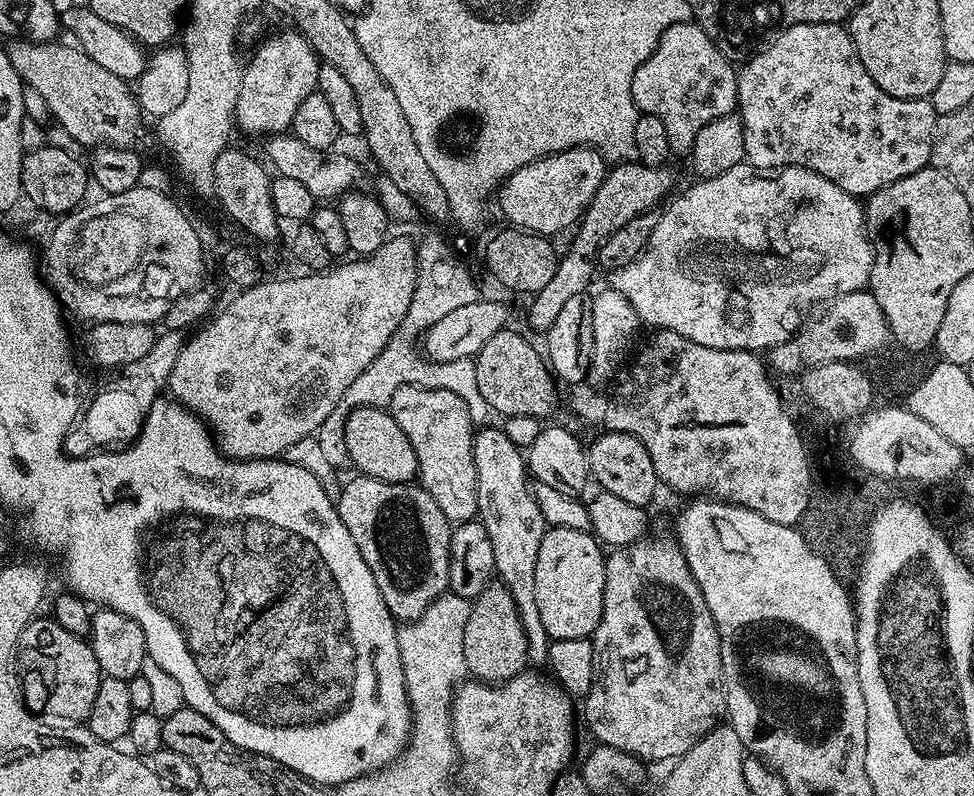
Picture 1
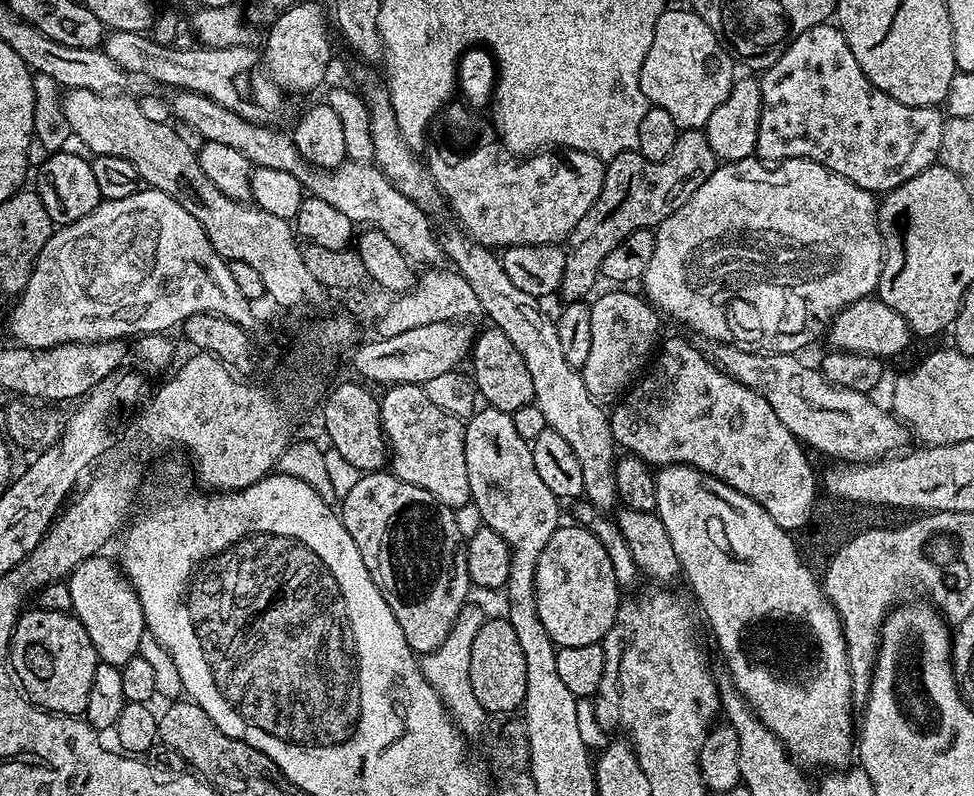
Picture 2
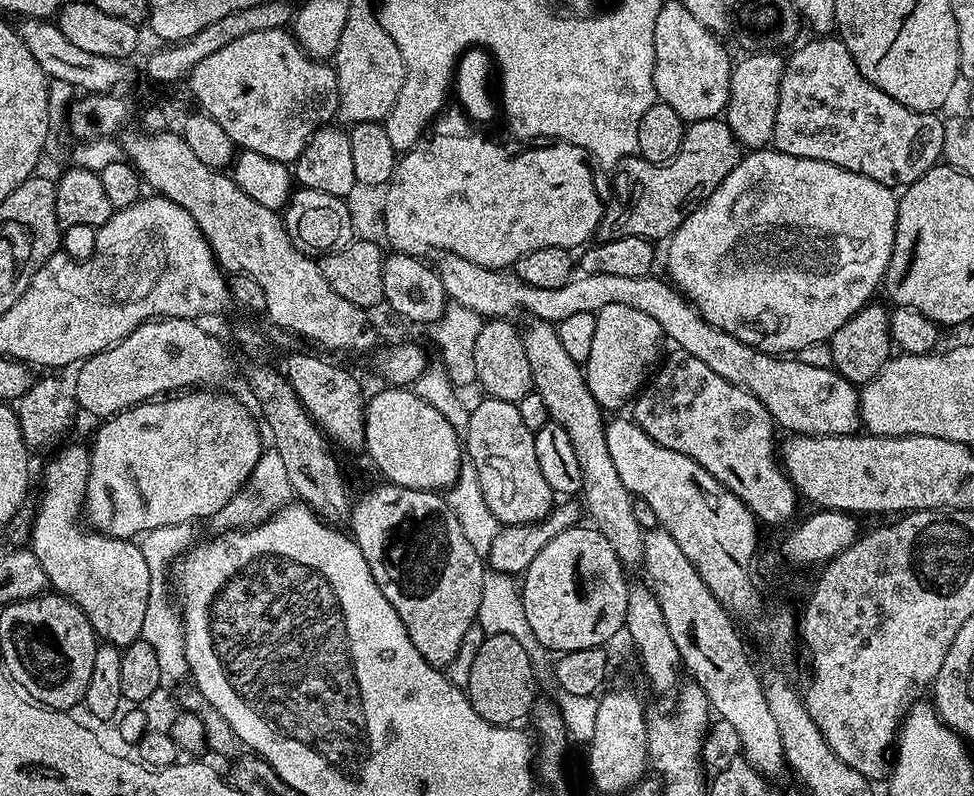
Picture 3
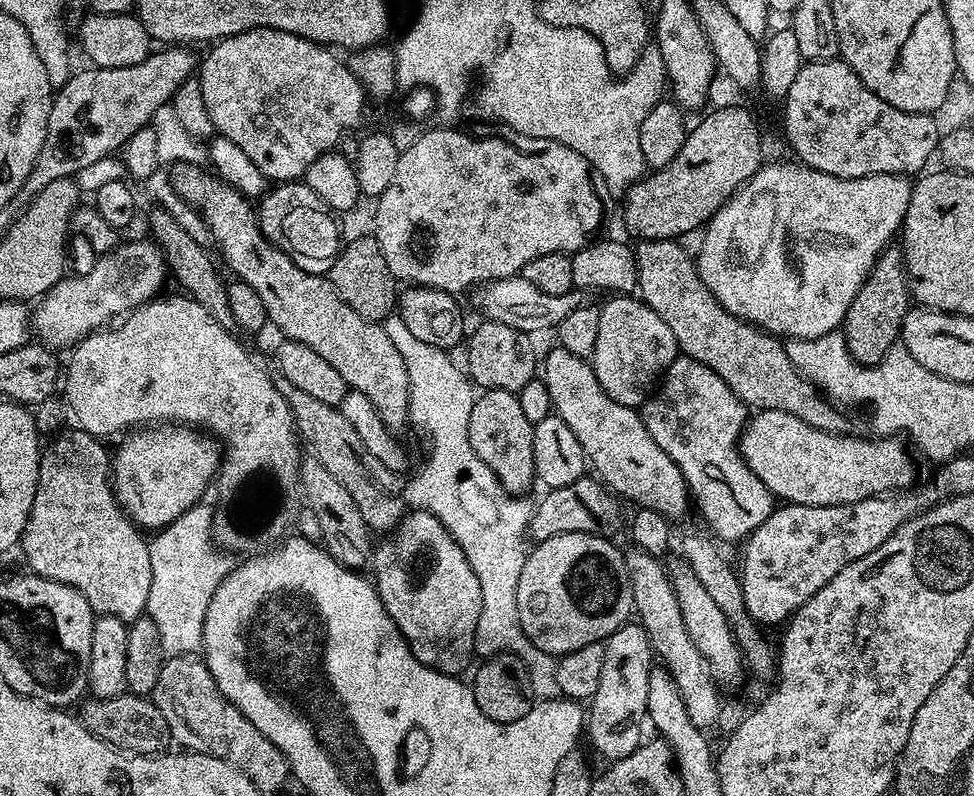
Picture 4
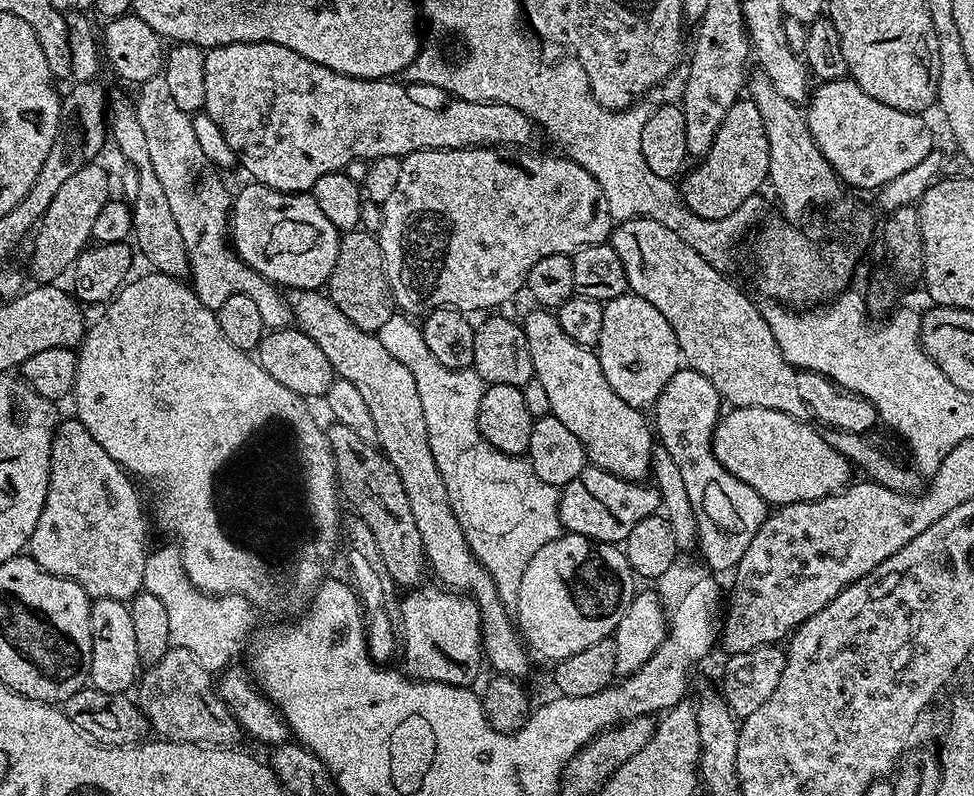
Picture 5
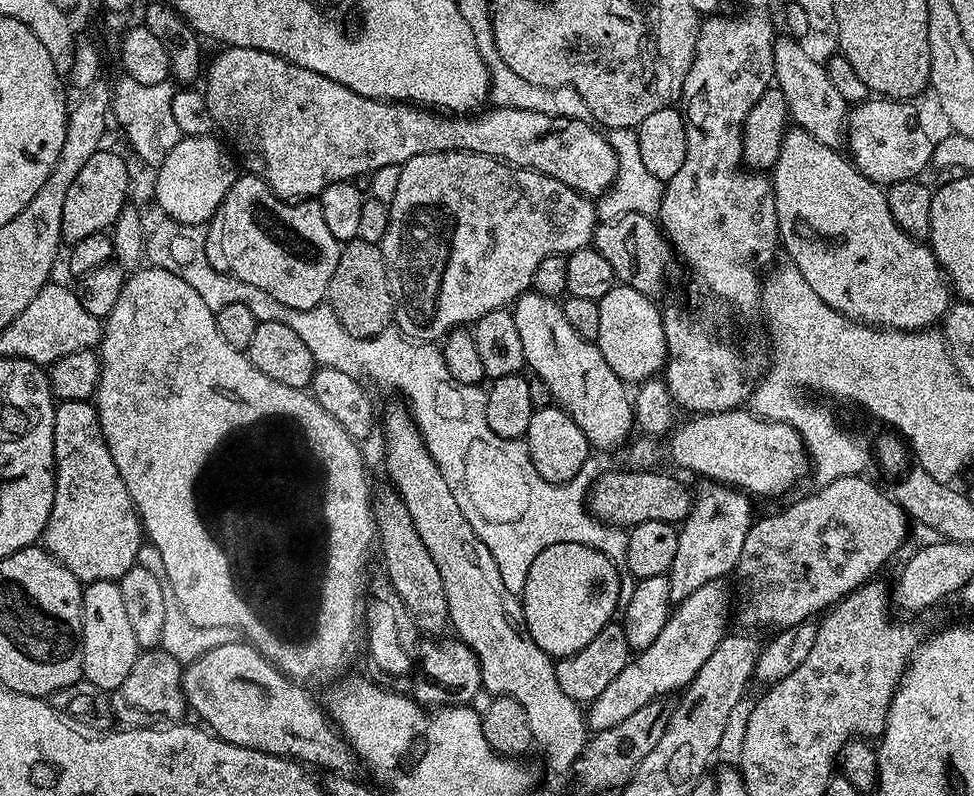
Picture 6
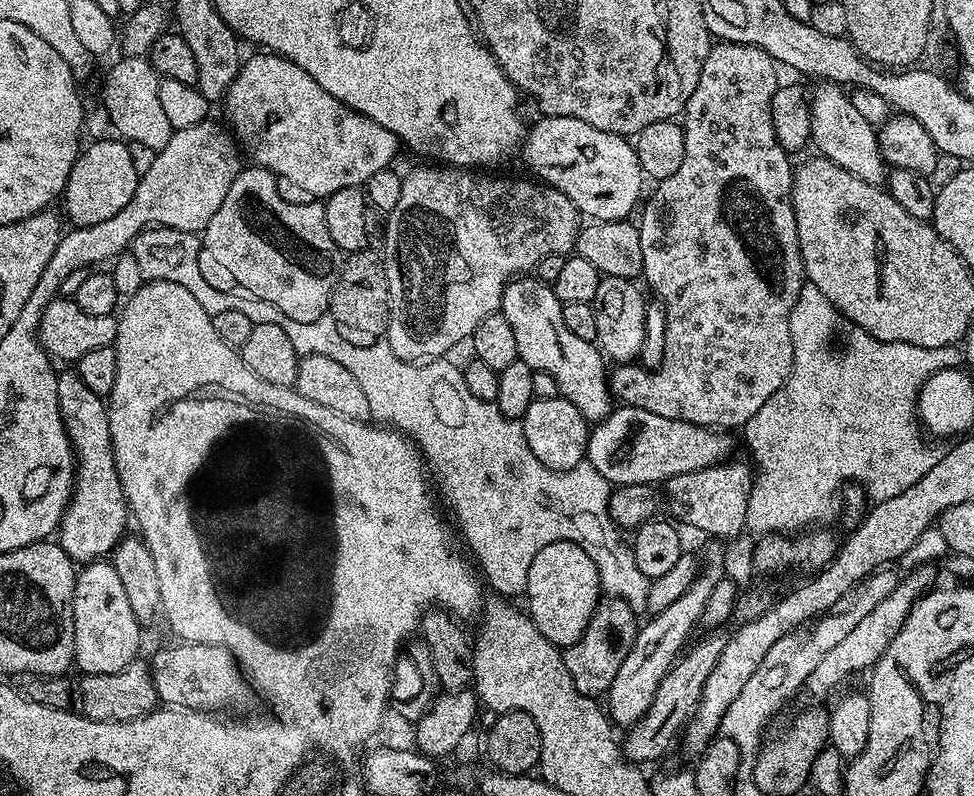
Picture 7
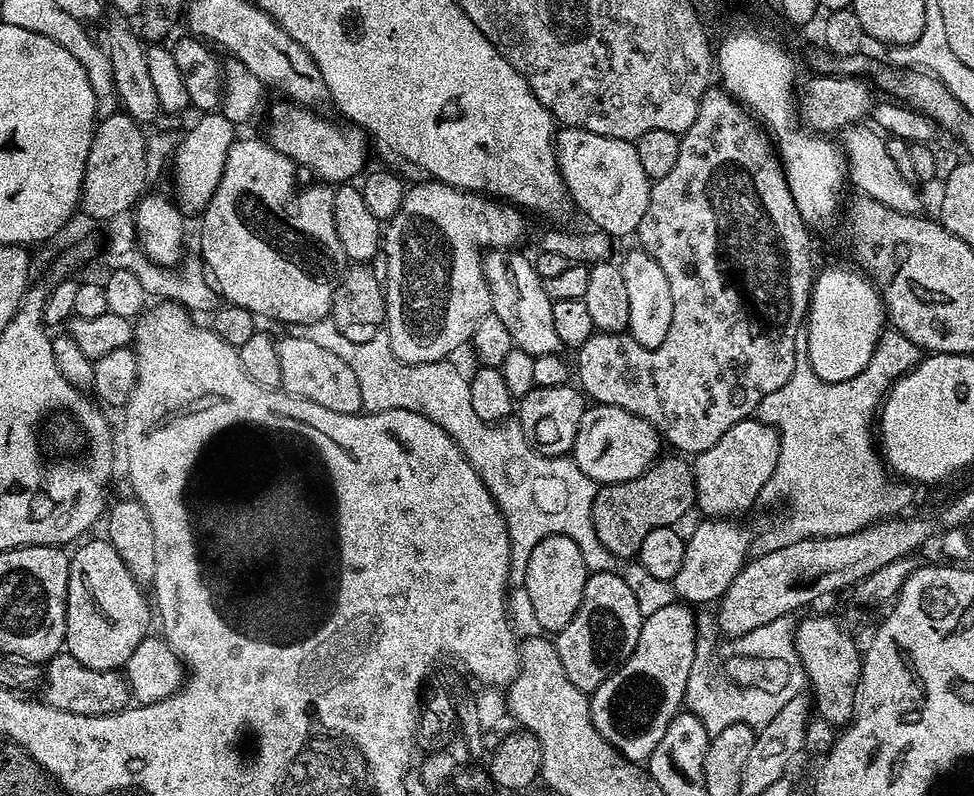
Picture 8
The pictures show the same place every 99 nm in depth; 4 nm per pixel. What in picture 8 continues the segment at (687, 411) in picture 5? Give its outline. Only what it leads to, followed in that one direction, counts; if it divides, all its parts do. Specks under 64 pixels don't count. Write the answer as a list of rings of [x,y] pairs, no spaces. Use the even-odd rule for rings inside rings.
[[[673,602],[666,605],[662,610],[644,618],[644,624],[638,634],[638,642],[624,663],[609,674],[606,682],[598,686],[591,693],[590,703],[592,705],[592,725],[614,746],[621,756],[633,762],[647,761],[648,755],[658,746],[662,734],[666,734],[666,726],[681,711],[684,695],[686,694],[686,682],[690,678],[690,670],[694,666],[696,657],[696,616],[691,607],[683,602]]]

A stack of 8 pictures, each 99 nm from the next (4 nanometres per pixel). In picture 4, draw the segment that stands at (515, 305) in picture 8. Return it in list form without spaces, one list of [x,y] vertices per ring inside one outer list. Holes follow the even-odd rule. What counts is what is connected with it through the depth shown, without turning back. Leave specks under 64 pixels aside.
[[[553,346],[548,352],[548,357],[545,360],[543,357],[542,379],[546,390],[550,390],[555,415],[560,416],[562,422],[570,426],[570,430],[574,430],[574,438],[578,438],[591,471],[617,497],[625,501],[633,500],[633,505],[661,512],[669,522],[676,522],[679,516],[687,514],[688,504],[690,508],[690,493],[688,483],[682,478],[682,470],[678,470],[670,454],[666,454],[666,450],[662,450],[662,446],[658,446],[658,442],[650,438],[650,430],[646,430],[643,415],[635,408],[627,408],[614,402],[614,398],[610,398],[610,394],[602,390],[591,363],[585,357],[575,356],[565,348]]]

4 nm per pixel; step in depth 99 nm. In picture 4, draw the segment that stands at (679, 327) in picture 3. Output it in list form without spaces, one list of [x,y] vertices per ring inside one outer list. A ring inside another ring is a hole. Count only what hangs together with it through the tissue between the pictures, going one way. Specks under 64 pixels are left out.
[[[517,274],[505,280],[490,280],[486,284],[479,285],[475,289],[476,304],[480,307],[481,317],[484,320],[497,320],[506,326],[514,326],[514,330],[537,334],[547,330],[555,330],[570,314],[570,310],[578,310],[586,302],[583,291],[573,290],[566,294],[546,294],[526,282],[523,275]]]

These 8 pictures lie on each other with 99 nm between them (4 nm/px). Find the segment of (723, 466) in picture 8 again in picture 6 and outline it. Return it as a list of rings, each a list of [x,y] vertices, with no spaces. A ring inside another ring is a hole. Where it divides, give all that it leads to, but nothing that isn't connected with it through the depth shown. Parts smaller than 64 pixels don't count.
[[[657,470],[601,471],[592,484],[586,501],[589,512],[602,524],[631,530],[642,522],[666,522],[679,525],[688,519],[694,499],[680,480]]]

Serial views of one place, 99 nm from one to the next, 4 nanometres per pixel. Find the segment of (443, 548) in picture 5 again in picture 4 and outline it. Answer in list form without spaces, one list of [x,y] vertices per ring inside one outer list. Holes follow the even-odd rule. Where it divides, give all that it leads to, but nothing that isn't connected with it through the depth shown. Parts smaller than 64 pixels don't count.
[[[177,163],[171,170],[173,170],[170,176],[171,188],[188,204],[189,208],[202,217],[205,229],[216,239],[216,244],[220,247],[229,270],[233,272],[231,275],[237,280],[246,282],[246,286],[254,286],[258,298],[262,298],[262,306],[266,306],[271,327],[273,329],[276,327],[281,332],[279,334],[281,337],[302,342],[310,346],[310,350],[315,350],[321,358],[326,358],[326,362],[330,362],[330,366],[334,366],[334,370],[342,374],[351,391],[361,392],[366,394],[366,398],[370,398],[385,428],[397,430],[396,428],[402,427],[407,420],[409,423],[410,405],[413,403],[414,393],[410,390],[408,367],[402,354],[398,354],[398,350],[394,347],[392,336],[386,334],[384,324],[362,318],[362,314],[350,310],[350,306],[342,302],[338,290],[334,290],[327,275],[316,276],[312,272],[302,270],[282,249],[276,248],[269,240],[265,240],[260,229],[257,209],[253,205],[252,208],[248,205],[251,204],[249,197],[236,192],[229,184],[222,183],[219,176],[206,170],[203,172],[203,167]]]

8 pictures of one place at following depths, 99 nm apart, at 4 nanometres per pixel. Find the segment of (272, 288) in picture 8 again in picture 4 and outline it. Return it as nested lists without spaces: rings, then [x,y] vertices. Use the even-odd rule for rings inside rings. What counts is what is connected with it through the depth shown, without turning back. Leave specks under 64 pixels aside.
[[[280,182],[269,187],[259,197],[258,219],[264,239],[282,249],[299,268],[316,276],[323,276],[332,269],[342,247],[340,228],[332,209],[324,205],[322,198],[318,198],[310,186],[302,182]]]

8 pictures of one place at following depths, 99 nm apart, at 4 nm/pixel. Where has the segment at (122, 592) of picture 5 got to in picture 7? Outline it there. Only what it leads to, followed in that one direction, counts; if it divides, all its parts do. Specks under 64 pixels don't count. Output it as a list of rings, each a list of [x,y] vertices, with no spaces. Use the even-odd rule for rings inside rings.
[[[74,370],[61,371],[56,381],[56,401],[60,407],[60,415],[64,418],[64,429],[68,441],[72,443],[72,451],[76,454],[76,479],[72,485],[72,499],[68,508],[60,519],[58,529],[58,543],[62,550],[77,565],[91,564],[93,560],[103,560],[111,557],[116,545],[126,536],[124,527],[130,524],[130,509],[128,501],[124,499],[122,482],[118,478],[118,466],[114,462],[114,450],[110,438],[110,418],[105,397],[94,394],[86,382]]]

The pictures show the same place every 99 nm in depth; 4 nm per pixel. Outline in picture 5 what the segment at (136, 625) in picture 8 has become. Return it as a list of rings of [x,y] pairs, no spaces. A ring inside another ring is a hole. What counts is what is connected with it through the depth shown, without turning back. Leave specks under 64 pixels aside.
[[[114,598],[92,600],[90,634],[92,635],[92,649],[90,650],[88,678],[91,687],[102,690],[106,694],[127,693],[128,687],[131,684],[133,687],[137,683],[142,672],[129,605],[123,600]]]

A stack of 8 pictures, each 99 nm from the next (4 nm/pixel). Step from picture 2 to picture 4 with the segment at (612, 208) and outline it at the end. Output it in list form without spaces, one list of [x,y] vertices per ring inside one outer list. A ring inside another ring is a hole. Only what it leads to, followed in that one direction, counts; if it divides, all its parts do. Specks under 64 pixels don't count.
[[[716,108],[709,116],[702,117],[701,120],[697,122],[696,128],[694,124],[694,127],[688,133],[688,137],[682,142],[682,150],[678,150],[678,155],[675,156],[674,162],[670,162],[665,168],[649,171],[647,175],[637,180],[631,188],[623,193],[624,224],[634,235],[636,235],[636,238],[641,238],[643,240],[676,240],[677,238],[684,238],[680,236],[686,235],[687,232],[694,231],[695,228],[697,228],[697,230],[703,229],[719,208],[721,208],[722,205],[726,203],[728,199],[733,196],[755,172],[757,172],[757,170],[760,169],[761,163],[760,128],[756,125],[755,118],[744,108]]]

